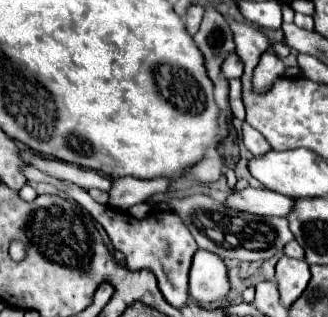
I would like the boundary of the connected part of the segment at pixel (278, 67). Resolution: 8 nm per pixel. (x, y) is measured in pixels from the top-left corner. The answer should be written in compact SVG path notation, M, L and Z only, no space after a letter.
M265 52L260 58L259 67L255 67L255 75L253 75L255 91L267 91L273 79L283 77L283 73L285 73L283 61L274 56L267 57L267 52Z

